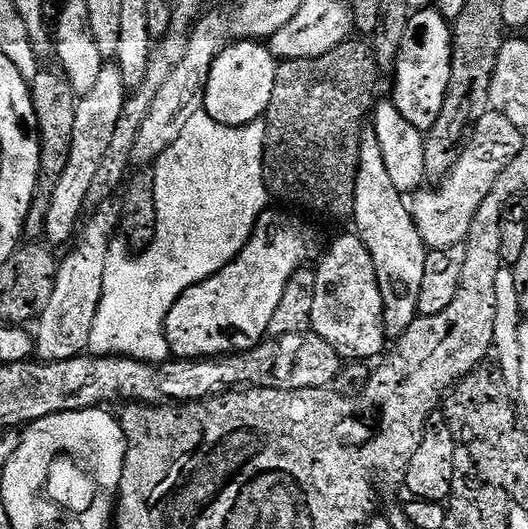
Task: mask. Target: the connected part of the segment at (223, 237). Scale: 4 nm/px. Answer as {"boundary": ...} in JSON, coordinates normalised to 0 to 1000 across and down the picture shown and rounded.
{"boundary":[[[381,212],[375,219],[366,219],[360,234],[345,248],[345,257],[307,287],[307,295],[292,308],[292,335],[295,338],[295,399],[299,401],[299,423],[295,425],[295,444],[280,471],[259,478],[258,497],[250,503],[250,533],[235,541],[235,548],[212,548],[210,516],[193,522],[193,567],[186,575],[186,597],[178,597],[178,612],[170,628],[167,662],[182,673],[218,673],[222,677],[258,677],[263,684],[305,684],[320,682],[322,664],[318,645],[311,633],[311,607],[322,590],[326,577],[352,554],[362,541],[371,541],[377,533],[388,533],[398,522],[415,514],[430,495],[439,495],[455,482],[456,469],[470,457],[470,448],[477,444],[477,435],[485,427],[485,418],[492,406],[511,389],[511,369],[508,352],[500,344],[500,274],[504,272],[504,229],[475,231],[464,238],[430,238],[413,234],[400,219]]]}

